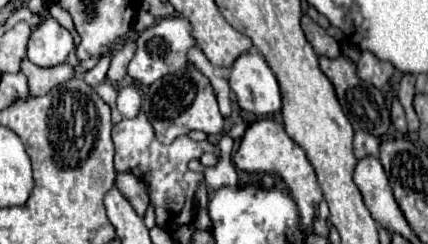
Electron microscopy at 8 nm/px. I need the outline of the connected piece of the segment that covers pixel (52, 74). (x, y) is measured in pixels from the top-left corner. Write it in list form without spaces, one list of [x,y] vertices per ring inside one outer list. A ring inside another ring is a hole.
[[[24,58],[22,60],[22,74],[26,74],[26,78],[28,78],[30,94],[32,96],[44,96],[56,84],[70,80],[74,76],[74,70],[68,62],[58,64],[58,68],[38,68],[36,64],[30,64],[28,58]]]

